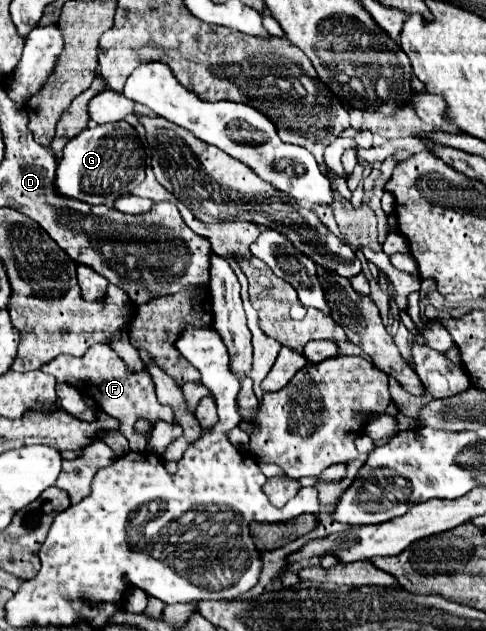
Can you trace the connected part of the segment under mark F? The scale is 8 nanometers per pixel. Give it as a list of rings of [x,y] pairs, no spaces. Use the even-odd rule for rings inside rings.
[[[94,345],[92,349],[88,349],[84,353],[84,357],[72,357],[72,355],[54,357],[52,361],[48,361],[42,367],[42,371],[52,375],[52,377],[56,377],[56,381],[60,381],[60,383],[68,383],[68,385],[76,387],[80,393],[90,395],[100,409],[104,409],[108,415],[116,417],[120,421],[120,431],[128,439],[132,451],[140,453],[148,445],[148,437],[146,435],[134,433],[134,423],[140,417],[148,419],[152,425],[158,419],[174,421],[172,409],[160,405],[156,401],[156,391],[154,391],[154,385],[152,385],[152,379],[150,379],[148,371],[144,369],[140,373],[130,373],[126,369],[124,361],[116,353],[112,353],[112,349],[108,349],[108,345]]]

